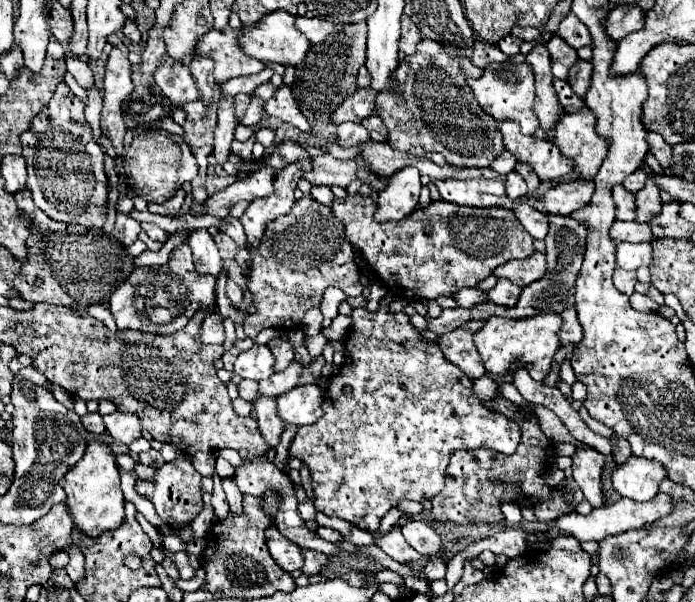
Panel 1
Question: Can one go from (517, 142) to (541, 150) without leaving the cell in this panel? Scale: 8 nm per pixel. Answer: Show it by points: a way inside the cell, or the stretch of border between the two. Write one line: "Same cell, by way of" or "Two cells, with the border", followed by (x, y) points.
Same cell, by way of (529, 147)

